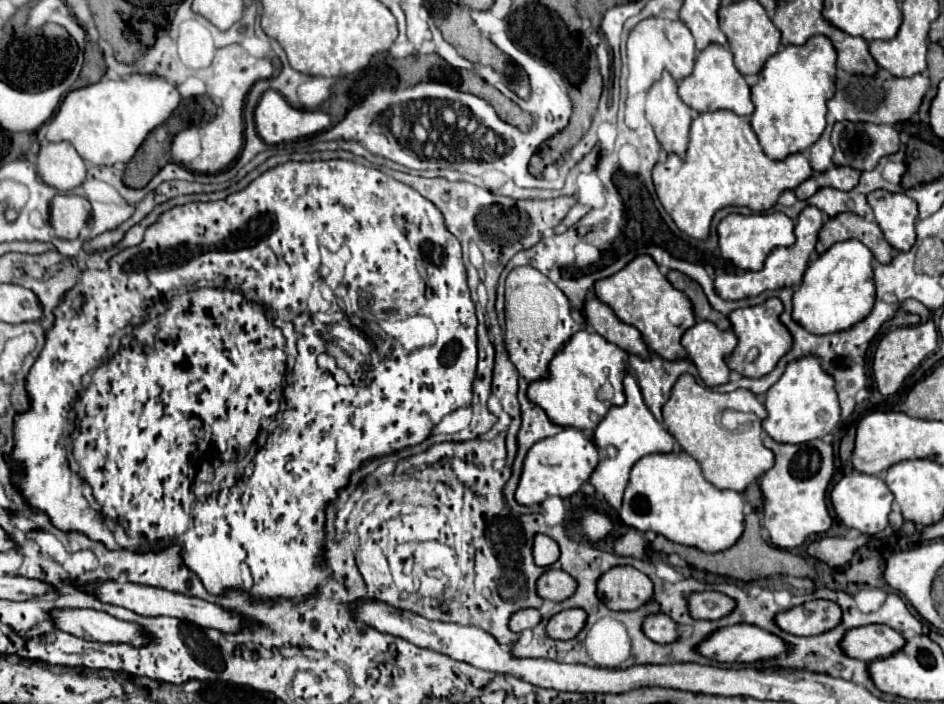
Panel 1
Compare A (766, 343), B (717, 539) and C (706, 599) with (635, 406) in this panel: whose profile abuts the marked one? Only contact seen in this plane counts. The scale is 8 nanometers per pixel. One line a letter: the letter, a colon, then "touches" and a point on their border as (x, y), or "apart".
A: apart
B: touches (632, 469)
C: apart

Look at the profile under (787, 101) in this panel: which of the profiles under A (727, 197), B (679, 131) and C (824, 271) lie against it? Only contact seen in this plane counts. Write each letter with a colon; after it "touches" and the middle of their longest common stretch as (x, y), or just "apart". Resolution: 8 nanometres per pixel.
A: touches (763, 148)
B: apart
C: apart

